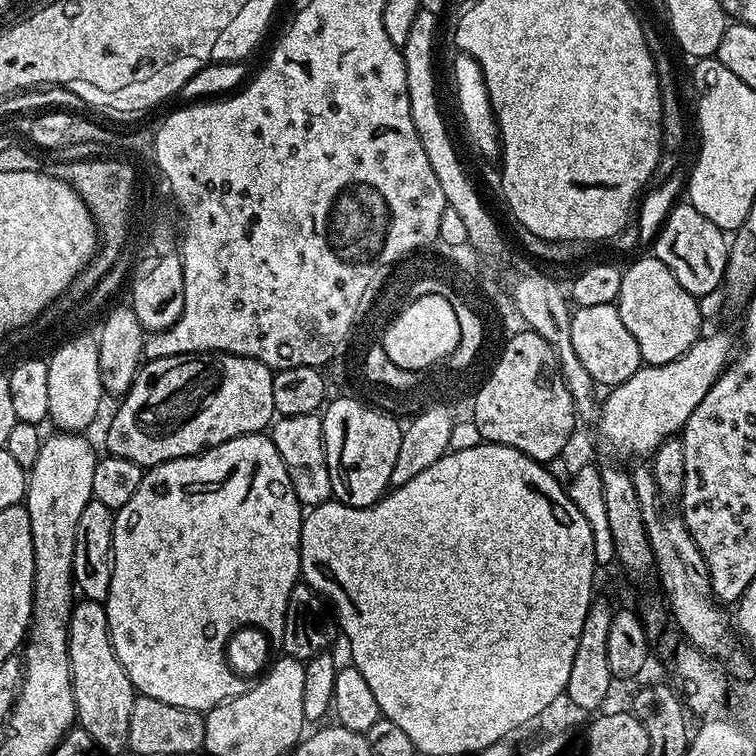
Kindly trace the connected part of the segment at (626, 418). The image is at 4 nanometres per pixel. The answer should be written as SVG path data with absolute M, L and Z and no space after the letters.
M728 332L701 335L686 354L674 362L642 366L626 382L615 385L600 406L600 440L621 456L651 457L662 442L683 433L684 424L694 414L694 406L706 398L706 390L721 376L734 356Z

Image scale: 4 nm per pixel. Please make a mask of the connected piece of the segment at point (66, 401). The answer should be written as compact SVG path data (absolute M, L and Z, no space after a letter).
M73 335L63 341L48 361L48 386L50 393L50 410L48 420L56 423L62 432L83 433L96 420L100 412L100 403L106 400L102 386L102 374L98 366L98 346L93 337Z

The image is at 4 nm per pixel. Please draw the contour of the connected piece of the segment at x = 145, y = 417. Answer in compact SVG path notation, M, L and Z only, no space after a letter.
M202 352L141 363L139 374L119 401L120 409L108 424L107 451L118 458L130 458L130 462L138 462L147 470L167 460L199 456L207 448L239 436L263 433L277 415L273 375L273 369L262 362L245 356L231 356L229 352Z

